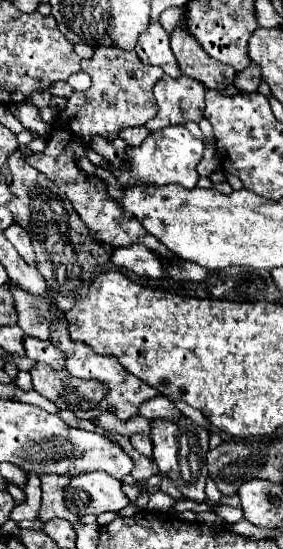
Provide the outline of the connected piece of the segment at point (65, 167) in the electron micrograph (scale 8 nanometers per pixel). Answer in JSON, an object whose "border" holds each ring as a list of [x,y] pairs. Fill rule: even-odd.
{"border":[[[99,46],[93,54],[93,58],[83,60],[81,68],[91,76],[93,84],[85,92],[73,92],[67,98],[67,108],[59,112],[53,126],[51,136],[47,138],[47,146],[39,154],[29,156],[29,164],[43,172],[47,178],[55,182],[55,186],[69,198],[75,212],[81,216],[85,226],[89,228],[91,236],[107,246],[131,246],[131,244],[145,244],[153,252],[157,252],[161,258],[173,260],[173,266],[167,268],[167,276],[177,282],[203,282],[215,272],[209,268],[203,268],[199,264],[183,262],[173,256],[173,252],[167,252],[159,240],[155,240],[143,224],[135,216],[131,216],[127,210],[121,208],[119,200],[113,200],[107,192],[107,184],[101,178],[95,178],[79,168],[77,158],[87,156],[87,150],[91,148],[91,140],[95,136],[101,138],[117,138],[117,130],[123,126],[139,126],[143,120],[155,116],[157,104],[153,98],[153,86],[163,76],[163,70],[153,64],[143,64],[139,56],[131,52],[123,52],[115,46]]]}

